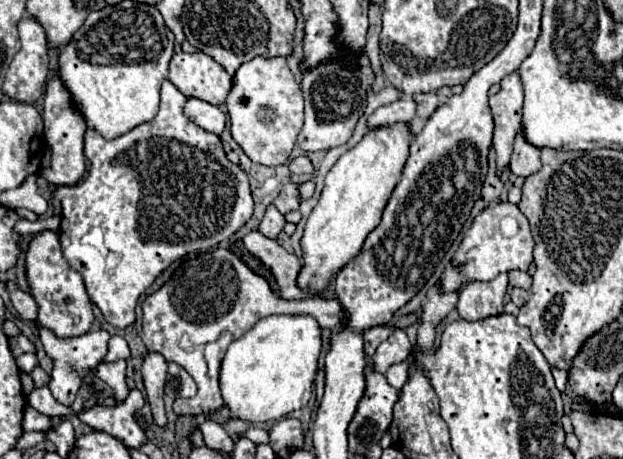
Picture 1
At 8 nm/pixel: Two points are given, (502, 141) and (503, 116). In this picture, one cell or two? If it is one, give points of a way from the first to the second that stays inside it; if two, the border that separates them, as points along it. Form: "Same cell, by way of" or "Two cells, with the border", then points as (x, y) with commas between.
Same cell, by way of (509, 129)

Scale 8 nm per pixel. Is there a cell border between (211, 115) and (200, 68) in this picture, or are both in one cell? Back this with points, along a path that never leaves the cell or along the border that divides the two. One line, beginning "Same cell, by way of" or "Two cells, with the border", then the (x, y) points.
Two cells, with the border (186, 97), (200, 98), (201, 100), (205, 100), (205, 102), (209, 102), (209, 104), (214, 104), (215, 106), (220, 106), (224, 108)

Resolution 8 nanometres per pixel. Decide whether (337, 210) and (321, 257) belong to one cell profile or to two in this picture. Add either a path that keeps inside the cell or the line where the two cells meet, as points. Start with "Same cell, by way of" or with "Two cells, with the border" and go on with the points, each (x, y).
Same cell, by way of (337, 235)

